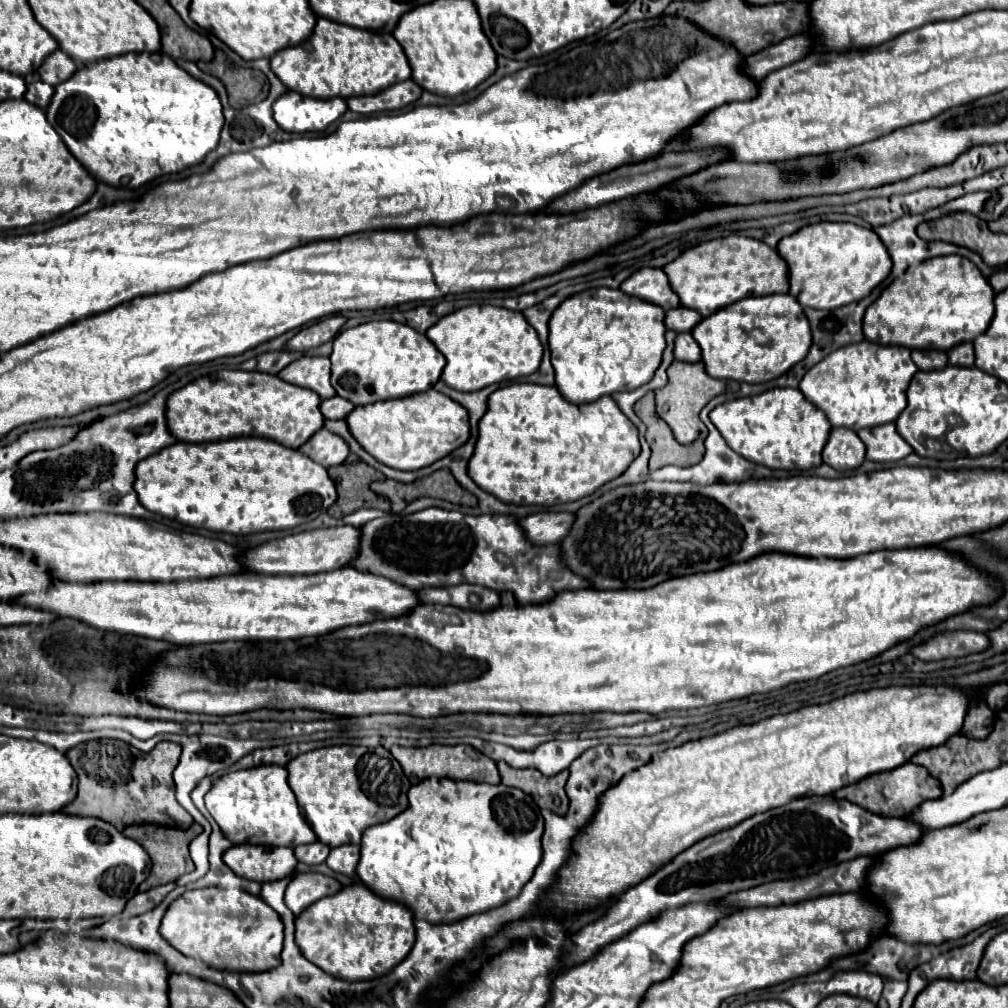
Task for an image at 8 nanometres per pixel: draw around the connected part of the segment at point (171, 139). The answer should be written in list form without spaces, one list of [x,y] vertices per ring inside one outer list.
[[[129,52],[129,54],[123,54],[123,56],[115,56],[115,58],[107,58],[107,60],[101,60],[101,62],[93,62],[93,64],[85,64],[81,66],[69,80],[65,80],[63,84],[55,86],[55,94],[51,98],[51,104],[47,106],[47,122],[57,130],[57,134],[63,138],[63,142],[67,144],[67,148],[71,150],[71,154],[89,170],[89,174],[93,174],[99,182],[105,182],[105,184],[111,184],[115,188],[139,188],[141,184],[147,184],[149,180],[161,176],[161,174],[173,174],[173,172],[179,172],[191,164],[199,164],[203,162],[203,158],[217,148],[219,144],[219,134],[221,134],[221,128],[223,128],[223,106],[219,102],[219,96],[217,92],[203,84],[201,80],[193,78],[191,74],[187,74],[183,68],[179,68],[175,64],[173,58],[165,56],[163,52]]]

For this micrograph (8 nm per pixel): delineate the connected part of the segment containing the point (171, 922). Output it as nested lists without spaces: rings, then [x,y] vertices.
[[[199,888],[181,894],[165,912],[161,936],[179,952],[201,960],[207,966],[233,972],[263,972],[279,966],[279,954],[283,950],[283,922],[281,916],[269,908],[259,896],[253,896],[239,888]]]

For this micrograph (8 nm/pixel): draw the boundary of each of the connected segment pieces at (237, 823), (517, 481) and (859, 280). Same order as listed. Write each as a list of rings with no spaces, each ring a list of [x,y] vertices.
[[[255,766],[217,778],[213,788],[205,794],[205,806],[233,844],[295,848],[299,844],[311,844],[317,840],[297,806],[295,794],[287,784],[287,768],[283,766]]]
[[[511,384],[489,396],[489,408],[481,418],[479,438],[469,460],[469,476],[481,490],[503,502],[553,506],[593,494],[605,482],[621,476],[637,458],[639,450],[637,428],[611,396],[601,396],[589,404],[571,404],[555,386]]]
[[[819,222],[803,226],[795,234],[779,240],[779,254],[789,266],[789,294],[795,296],[801,306],[817,310],[835,310],[865,298],[891,272],[891,258],[881,238],[871,228],[863,228],[851,222]]]

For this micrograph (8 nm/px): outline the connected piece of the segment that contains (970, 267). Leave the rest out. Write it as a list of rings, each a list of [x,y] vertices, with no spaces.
[[[937,256],[895,278],[865,310],[863,334],[877,344],[897,344],[911,350],[949,350],[985,332],[995,314],[995,292],[981,270],[961,256]]]

